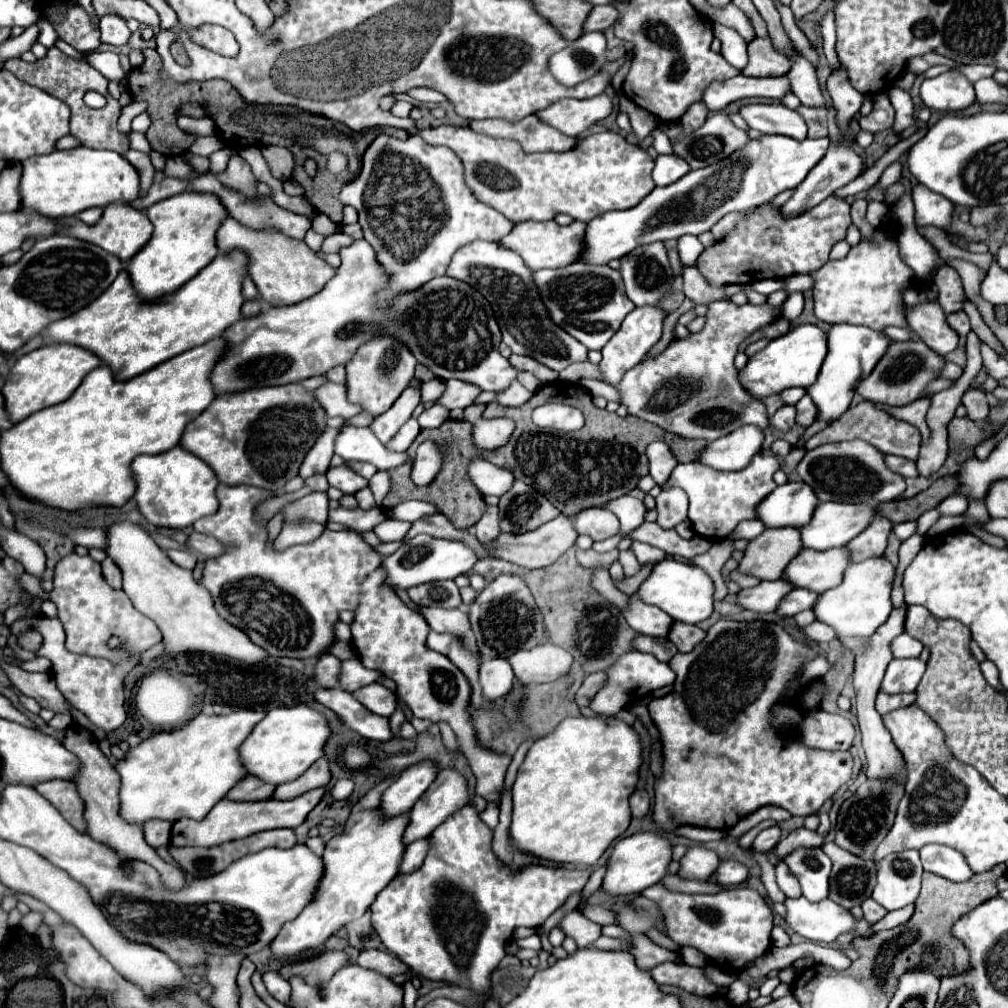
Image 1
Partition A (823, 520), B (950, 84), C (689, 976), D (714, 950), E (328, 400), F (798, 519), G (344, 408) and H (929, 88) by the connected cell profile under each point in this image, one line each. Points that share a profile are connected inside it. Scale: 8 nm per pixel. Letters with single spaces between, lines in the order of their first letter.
A
B H
C
D
E G
F

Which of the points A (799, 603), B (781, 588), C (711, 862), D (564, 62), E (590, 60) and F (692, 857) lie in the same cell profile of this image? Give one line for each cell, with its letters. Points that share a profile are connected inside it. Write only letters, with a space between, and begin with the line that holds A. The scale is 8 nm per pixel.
A
B
C F
D E

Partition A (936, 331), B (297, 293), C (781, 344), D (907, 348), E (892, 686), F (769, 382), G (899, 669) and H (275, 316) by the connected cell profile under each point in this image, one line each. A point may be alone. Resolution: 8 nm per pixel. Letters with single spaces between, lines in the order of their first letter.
A
B
C F
D
E G
H

